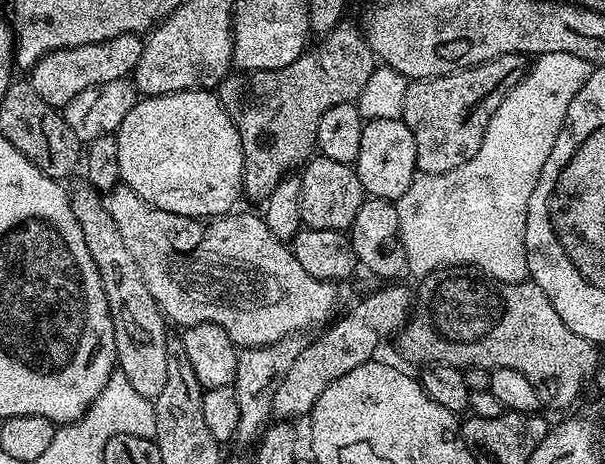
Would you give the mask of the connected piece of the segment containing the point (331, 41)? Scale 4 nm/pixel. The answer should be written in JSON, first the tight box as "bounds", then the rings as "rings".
{"bounds":[218,23,378,202],"rings":[[[341,23],[321,40],[324,41],[317,48],[309,47],[290,66],[236,74],[240,76],[229,74],[218,85],[220,104],[234,122],[242,142],[245,197],[257,202],[267,200],[274,186],[284,180],[291,164],[307,161],[316,148],[322,114],[330,106],[359,101],[366,82],[370,82],[370,74],[378,67],[359,27]]]}

